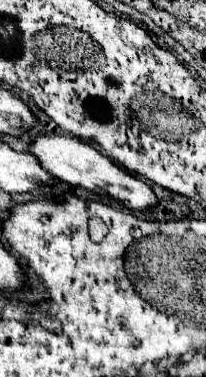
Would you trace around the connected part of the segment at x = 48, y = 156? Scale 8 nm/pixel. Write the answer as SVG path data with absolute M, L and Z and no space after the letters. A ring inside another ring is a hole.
M42 134L30 144L30 154L34 154L40 164L58 180L70 184L70 186L82 186L94 194L100 196L110 196L118 200L122 206L128 210L140 210L146 212L148 208L158 204L158 198L144 180L138 176L132 176L130 172L122 170L116 166L108 156L100 154L94 146L86 144L80 138L70 138L70 136L56 136L56 134Z

